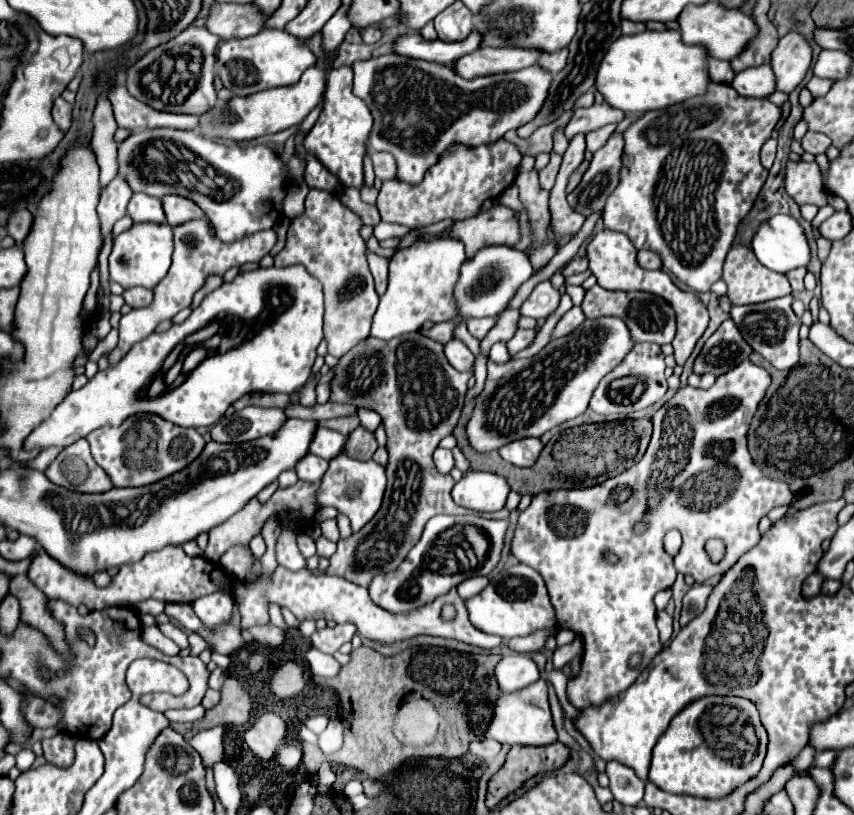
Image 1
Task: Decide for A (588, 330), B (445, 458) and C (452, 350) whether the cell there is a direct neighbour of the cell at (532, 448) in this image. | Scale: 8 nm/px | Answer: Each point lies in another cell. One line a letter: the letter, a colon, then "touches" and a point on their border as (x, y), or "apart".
A: touches (519, 439)
B: apart
C: apart

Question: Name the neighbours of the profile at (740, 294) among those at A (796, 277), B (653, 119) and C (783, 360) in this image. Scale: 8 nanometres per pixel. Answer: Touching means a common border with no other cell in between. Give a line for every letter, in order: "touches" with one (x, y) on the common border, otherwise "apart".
A: touches (789, 283)
B: touches (725, 258)
C: touches (762, 301)

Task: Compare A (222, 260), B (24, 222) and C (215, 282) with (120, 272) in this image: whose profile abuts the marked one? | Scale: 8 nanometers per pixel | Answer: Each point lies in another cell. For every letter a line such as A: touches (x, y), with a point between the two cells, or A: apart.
A: touches (170, 259)
B: apart
C: apart

